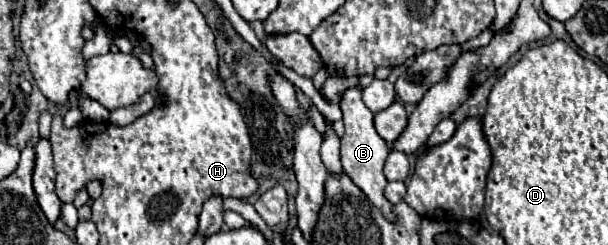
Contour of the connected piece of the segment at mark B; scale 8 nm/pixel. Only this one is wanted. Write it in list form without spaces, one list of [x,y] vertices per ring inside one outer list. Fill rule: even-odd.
[[[360,86],[348,88],[340,98],[340,108],[342,108],[342,122],[346,126],[346,134],[342,136],[342,150],[340,150],[344,172],[356,186],[360,186],[360,190],[370,198],[370,202],[374,202],[384,212],[386,218],[394,220],[392,204],[382,194],[384,186],[386,186],[382,168],[384,168],[384,162],[386,162],[386,156],[390,150],[388,150],[384,138],[380,138],[380,134],[374,128],[374,114],[362,102],[362,88]]]

